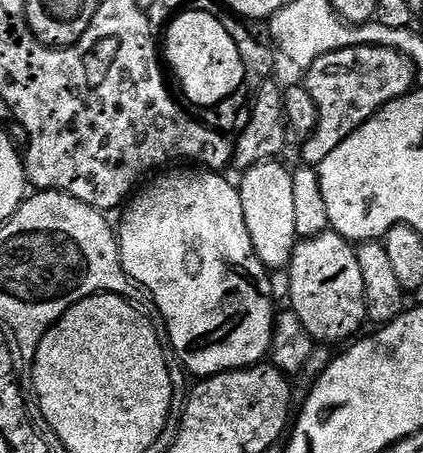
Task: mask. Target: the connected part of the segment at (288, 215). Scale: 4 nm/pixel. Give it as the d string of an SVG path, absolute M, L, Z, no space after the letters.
M277 160L261 162L244 171L242 178L245 179L239 182L243 216L247 220L247 232L251 232L251 244L262 264L273 272L288 267L299 241L295 232L295 196L291 193L293 175L290 167L281 164Z

